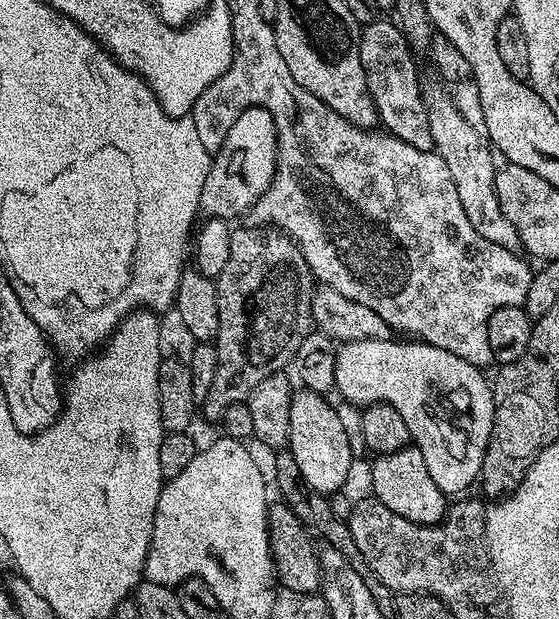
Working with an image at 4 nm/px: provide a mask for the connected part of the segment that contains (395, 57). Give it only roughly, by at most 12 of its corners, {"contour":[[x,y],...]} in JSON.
{"contour":[[391,19],[360,29],[379,123],[433,151],[414,49]]}

